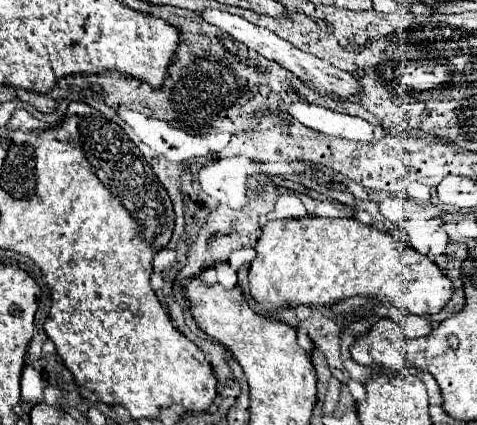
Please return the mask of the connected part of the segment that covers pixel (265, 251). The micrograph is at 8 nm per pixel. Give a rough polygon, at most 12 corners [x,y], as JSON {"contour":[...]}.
{"contour":[[341,219],[269,221],[249,291],[265,311],[453,295],[433,261]]}

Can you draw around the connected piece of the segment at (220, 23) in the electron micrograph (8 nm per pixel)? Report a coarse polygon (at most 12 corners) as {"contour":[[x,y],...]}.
{"contour":[[207,7],[207,23],[277,61],[319,95],[343,99],[357,79],[269,29]]}

